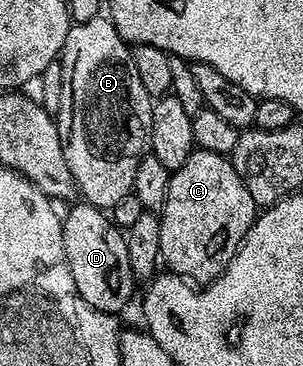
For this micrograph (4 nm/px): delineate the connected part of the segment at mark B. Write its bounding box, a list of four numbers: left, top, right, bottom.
[55,16,154,208]

